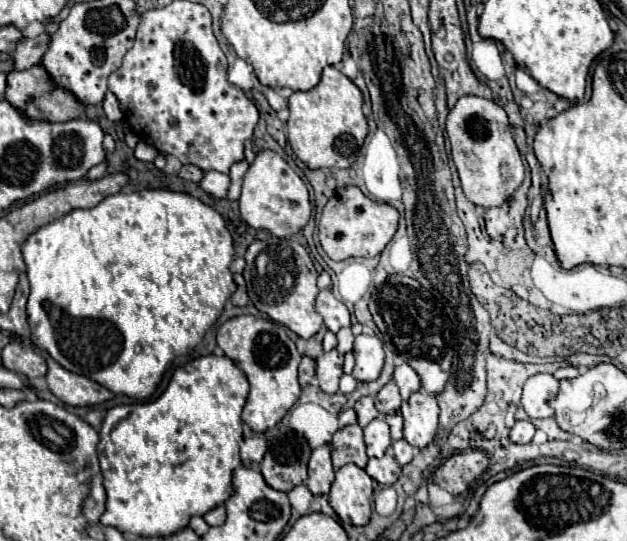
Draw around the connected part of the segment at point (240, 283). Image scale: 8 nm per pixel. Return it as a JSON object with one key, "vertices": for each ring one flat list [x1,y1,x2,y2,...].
{"vertices":[[235,274,235,284,237,284,237,290,235,290,235,294,231,296,231,302,233,302,235,306,245,306,245,304,249,302,249,298,247,298,245,280,243,280,241,274]]}

